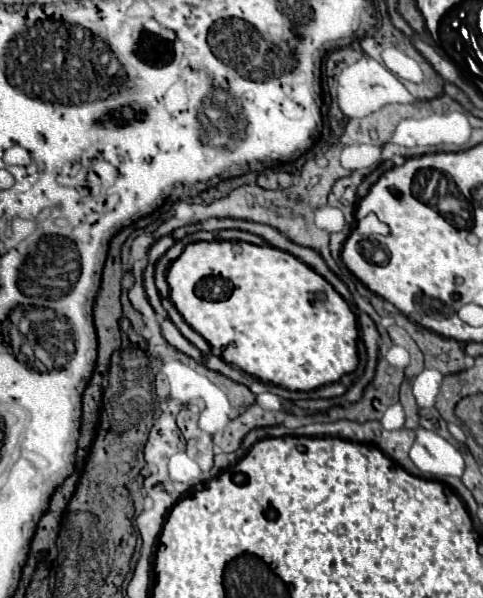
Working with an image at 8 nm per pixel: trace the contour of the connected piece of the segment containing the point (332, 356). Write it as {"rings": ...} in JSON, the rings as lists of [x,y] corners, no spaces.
{"rings":[[[197,241],[197,243],[189,243],[183,249],[183,253],[171,263],[171,267],[167,271],[167,283],[171,287],[171,299],[173,299],[175,307],[179,309],[183,319],[201,337],[207,339],[211,349],[215,353],[219,353],[223,357],[223,361],[227,361],[229,365],[237,365],[245,373],[249,373],[249,375],[253,375],[265,383],[273,383],[273,385],[293,389],[293,391],[311,391],[311,389],[323,387],[327,383],[339,381],[341,375],[351,373],[357,367],[357,319],[355,319],[351,307],[319,273],[315,273],[309,265],[305,265],[301,259],[293,257],[287,251],[281,251],[281,249],[275,249],[269,245],[261,247],[261,245],[253,245],[253,243],[245,243],[245,241]]]}

